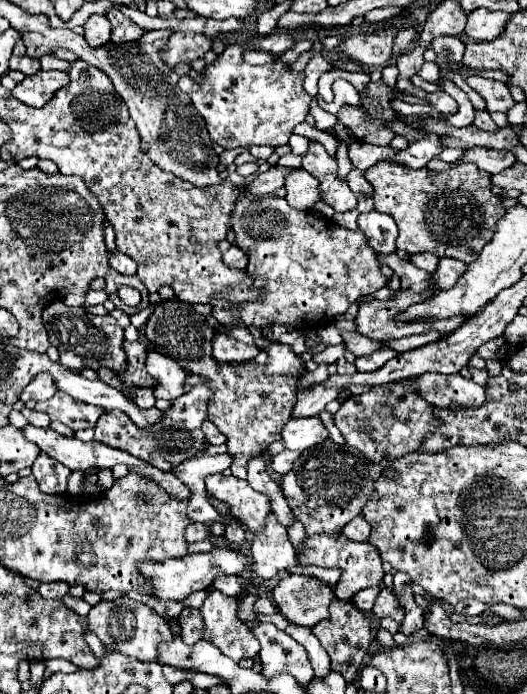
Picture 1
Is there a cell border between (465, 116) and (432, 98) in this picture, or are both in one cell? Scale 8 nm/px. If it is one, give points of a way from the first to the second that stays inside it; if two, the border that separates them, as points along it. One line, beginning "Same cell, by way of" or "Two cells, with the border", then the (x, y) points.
Two cells, with the border (444, 91), (448, 94), (451, 94), (457, 100), (458, 103), (457, 114), (448, 116), (446, 120)

